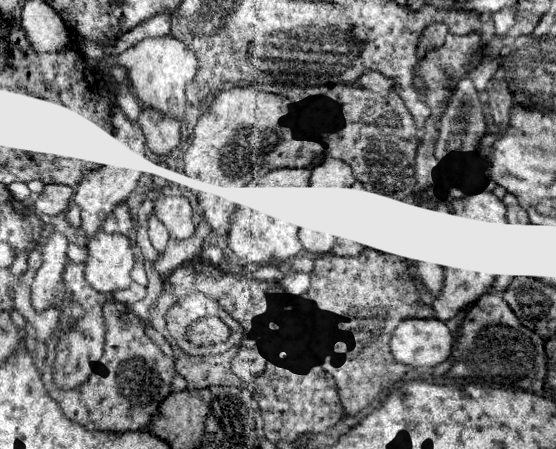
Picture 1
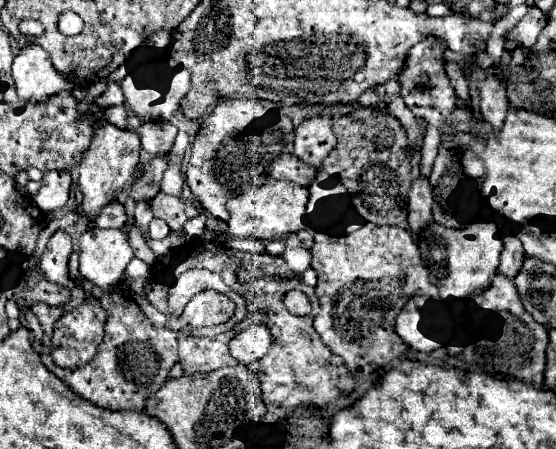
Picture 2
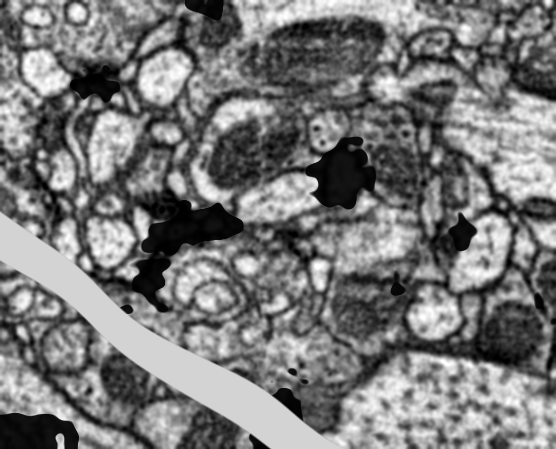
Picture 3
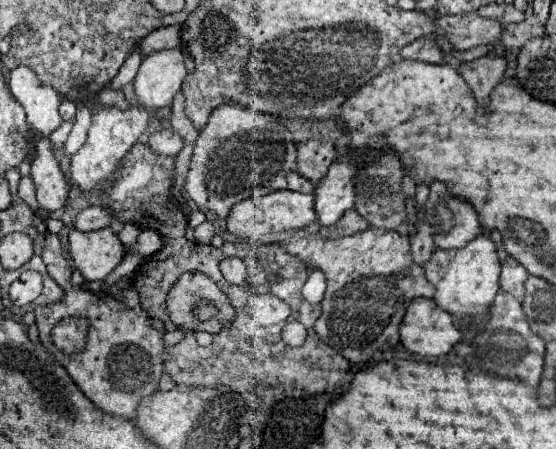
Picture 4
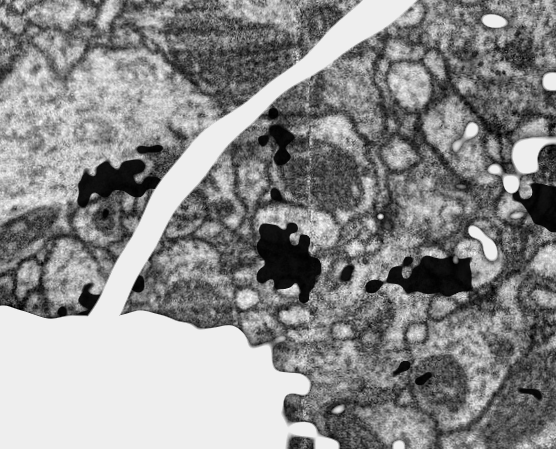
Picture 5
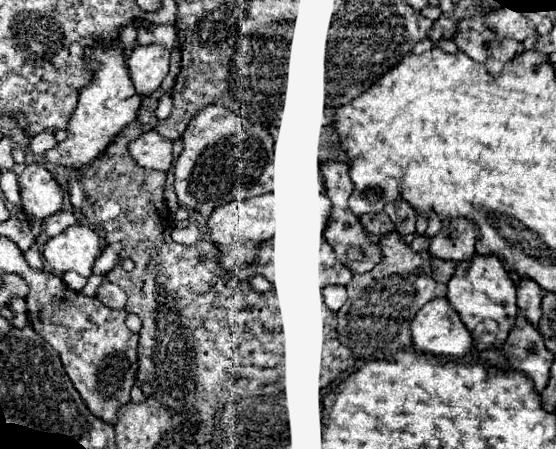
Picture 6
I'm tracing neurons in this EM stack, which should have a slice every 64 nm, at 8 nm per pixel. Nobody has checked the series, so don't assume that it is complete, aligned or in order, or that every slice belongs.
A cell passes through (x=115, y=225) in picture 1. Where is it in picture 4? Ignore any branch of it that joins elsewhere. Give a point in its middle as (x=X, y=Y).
(x=90, y=219)

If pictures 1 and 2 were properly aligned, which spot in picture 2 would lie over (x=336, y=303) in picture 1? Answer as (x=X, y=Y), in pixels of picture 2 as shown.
(x=341, y=279)

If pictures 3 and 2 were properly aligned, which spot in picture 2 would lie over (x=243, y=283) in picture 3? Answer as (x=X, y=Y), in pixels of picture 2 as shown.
(x=236, y=293)

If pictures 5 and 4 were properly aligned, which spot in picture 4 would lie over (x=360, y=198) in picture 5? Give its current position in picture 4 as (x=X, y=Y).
(x=203, y=191)

